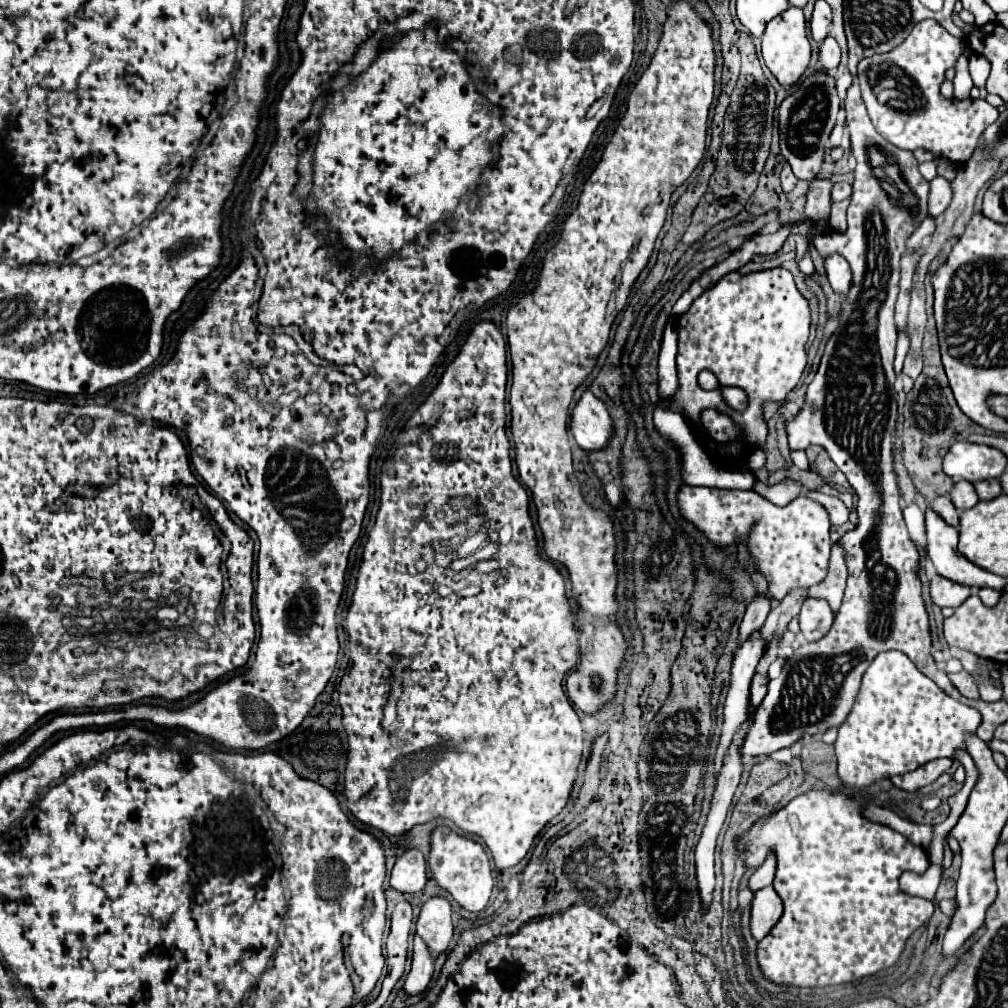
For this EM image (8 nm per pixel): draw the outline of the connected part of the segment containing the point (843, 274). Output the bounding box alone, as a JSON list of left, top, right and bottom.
[826,256,852,294]

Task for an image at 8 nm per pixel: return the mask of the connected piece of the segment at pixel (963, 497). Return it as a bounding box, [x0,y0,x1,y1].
[950,480,980,510]

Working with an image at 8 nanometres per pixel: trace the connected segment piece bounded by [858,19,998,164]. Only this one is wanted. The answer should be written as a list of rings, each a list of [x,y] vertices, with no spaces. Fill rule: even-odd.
[[[934,19],[914,25],[910,36],[886,54],[860,60],[858,78],[862,98],[876,130],[894,146],[916,150],[926,148],[952,162],[966,162],[975,151],[984,130],[996,122],[998,110],[986,100],[946,100],[940,94],[940,70],[956,64],[964,42],[948,34]]]

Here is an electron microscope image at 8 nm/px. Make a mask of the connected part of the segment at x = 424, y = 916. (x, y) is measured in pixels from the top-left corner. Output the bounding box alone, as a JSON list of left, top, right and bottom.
[416,896,452,956]

